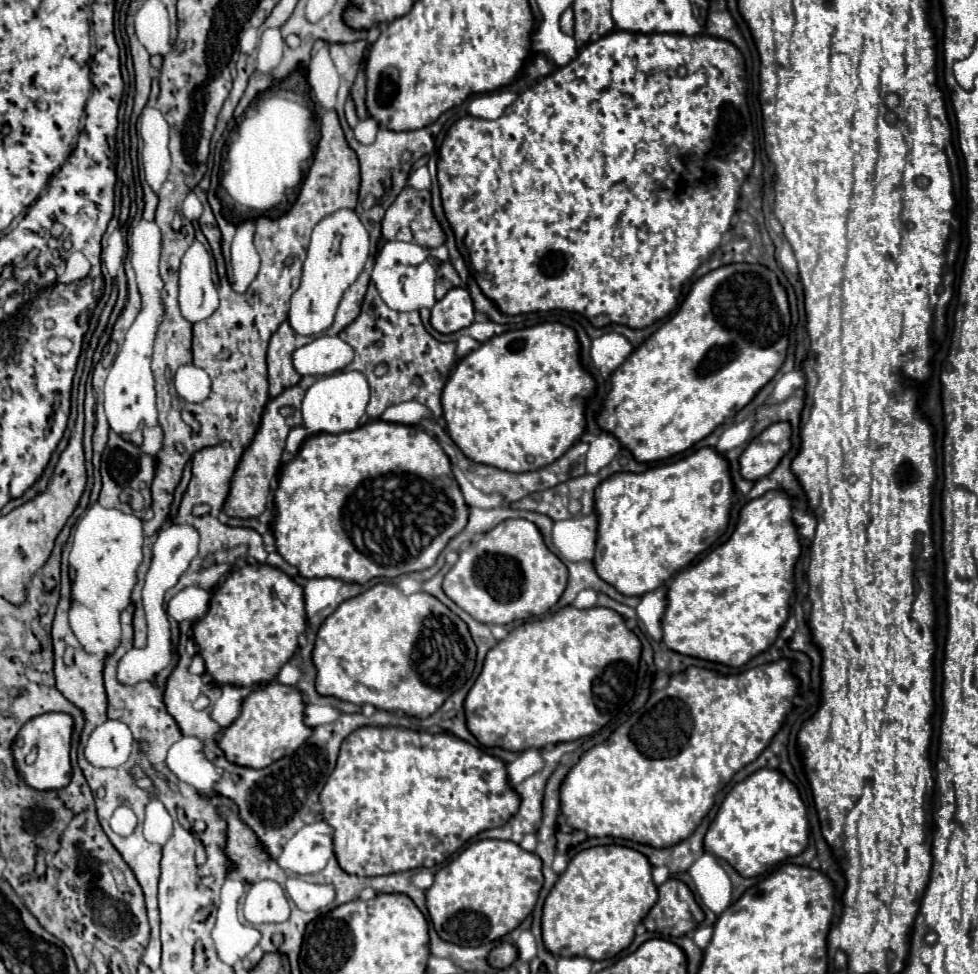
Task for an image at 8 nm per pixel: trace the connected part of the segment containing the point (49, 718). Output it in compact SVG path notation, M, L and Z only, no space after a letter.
M43 713L29 719L13 741L13 759L21 781L37 791L63 789L71 781L71 731L73 719L67 713Z

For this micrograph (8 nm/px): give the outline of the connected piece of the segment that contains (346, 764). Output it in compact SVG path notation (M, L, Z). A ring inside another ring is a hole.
M361 727L341 745L339 761L327 779L319 803L333 829L339 867L349 875L377 877L419 867L435 867L449 859L479 831L503 825L519 807L519 795L507 785L505 763L449 733L417 733L399 727Z

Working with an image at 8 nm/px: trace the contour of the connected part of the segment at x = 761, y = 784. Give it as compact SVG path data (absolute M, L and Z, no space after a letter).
M759 769L737 783L723 799L705 833L705 851L725 859L743 877L757 877L807 847L807 809L799 791L779 771Z

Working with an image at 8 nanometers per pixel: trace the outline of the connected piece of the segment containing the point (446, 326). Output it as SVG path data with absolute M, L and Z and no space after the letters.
M455 287L447 291L447 295L431 309L431 325L443 335L469 327L473 323L473 317L473 303L465 287Z

